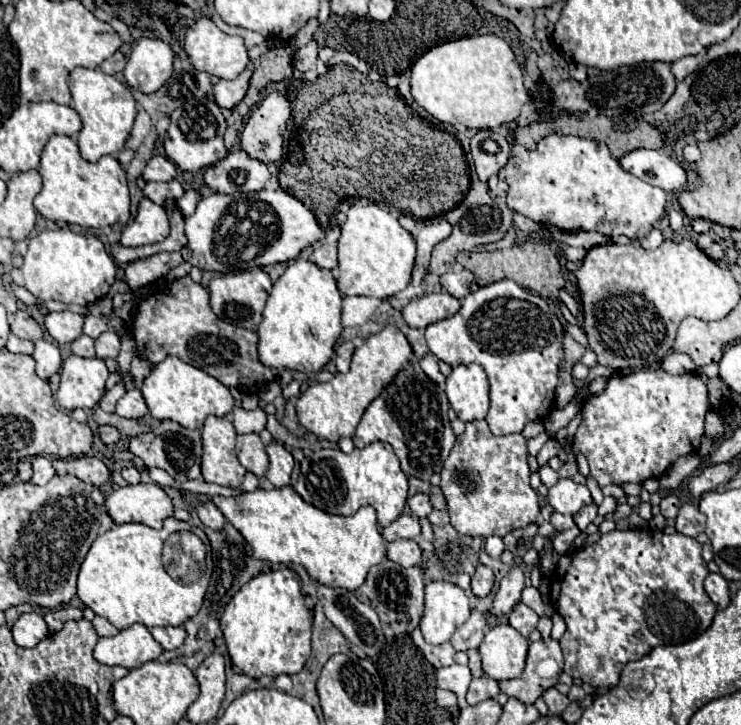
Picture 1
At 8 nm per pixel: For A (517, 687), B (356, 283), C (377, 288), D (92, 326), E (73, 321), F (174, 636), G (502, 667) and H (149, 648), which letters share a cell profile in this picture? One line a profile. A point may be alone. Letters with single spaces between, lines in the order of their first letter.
A
B C
D
E
F
G
H

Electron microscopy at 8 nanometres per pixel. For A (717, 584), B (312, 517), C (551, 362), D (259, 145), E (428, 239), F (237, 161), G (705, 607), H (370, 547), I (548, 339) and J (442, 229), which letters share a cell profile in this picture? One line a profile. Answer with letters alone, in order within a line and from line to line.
A
B H
C I
D
E J
F
G

